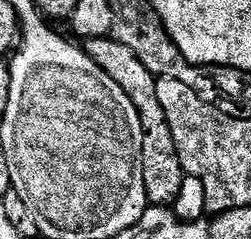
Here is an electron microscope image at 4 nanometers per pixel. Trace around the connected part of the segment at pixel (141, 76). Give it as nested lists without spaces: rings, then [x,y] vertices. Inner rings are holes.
[[[110,36],[90,38],[86,42],[85,53],[96,69],[104,69],[126,91],[129,99],[133,99],[141,115],[143,128],[143,174],[148,202],[159,207],[170,206],[182,191],[185,174],[179,152],[173,143],[173,131],[169,127],[169,119],[157,99],[156,74],[150,73],[142,59],[133,51],[129,51],[125,43],[116,41]]]

